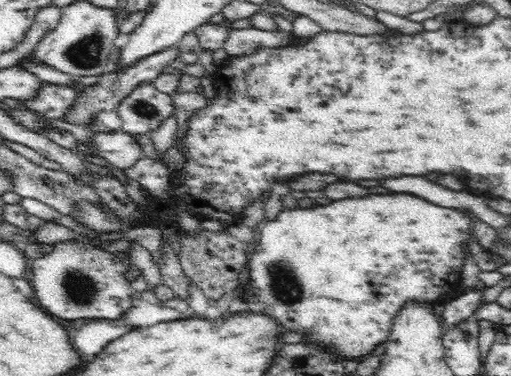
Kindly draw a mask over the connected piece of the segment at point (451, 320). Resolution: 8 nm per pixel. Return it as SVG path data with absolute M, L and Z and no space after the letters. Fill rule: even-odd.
M460 288L460 297L451 299L448 302L441 302L444 305L441 318L444 321L444 326L453 328L457 324L461 324L463 320L473 320L477 322L480 320L475 317L475 310L479 308L479 304L482 303L483 296L481 292L469 289L468 291L464 288Z

